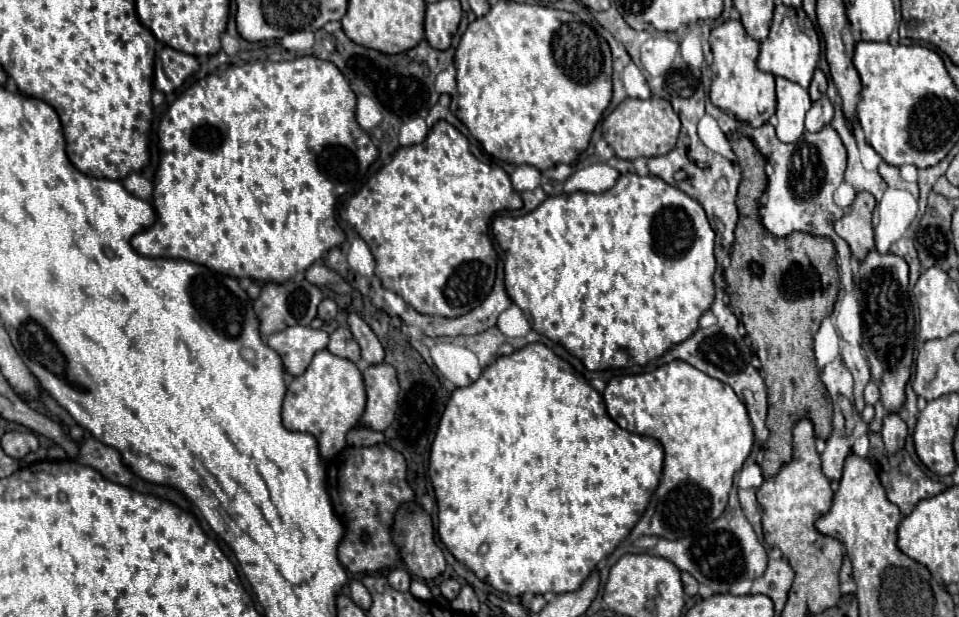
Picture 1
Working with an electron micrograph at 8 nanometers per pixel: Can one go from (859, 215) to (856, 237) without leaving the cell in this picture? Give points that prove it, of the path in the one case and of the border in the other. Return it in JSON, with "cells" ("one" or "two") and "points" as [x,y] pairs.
{"cells":"one","points":[[859,226]]}

